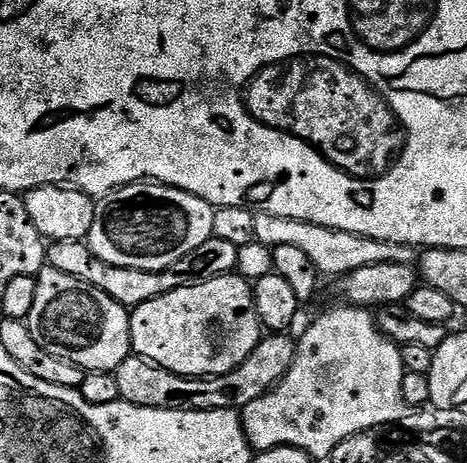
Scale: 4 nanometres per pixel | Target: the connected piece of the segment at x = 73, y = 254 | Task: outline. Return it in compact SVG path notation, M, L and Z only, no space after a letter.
M212 238L201 246L197 246L197 250L185 254L185 258L181 258L173 266L160 272L146 272L145 270L133 270L101 262L101 258L93 255L86 243L78 240L70 240L69 242L57 240L48 247L47 264L70 276L78 276L87 284L92 284L97 290L109 294L109 298L113 298L124 308L133 310L153 298L161 298L178 288L201 286L201 282L213 282L213 278L232 275L237 266L238 253L239 248L233 246L233 242L221 242Z

